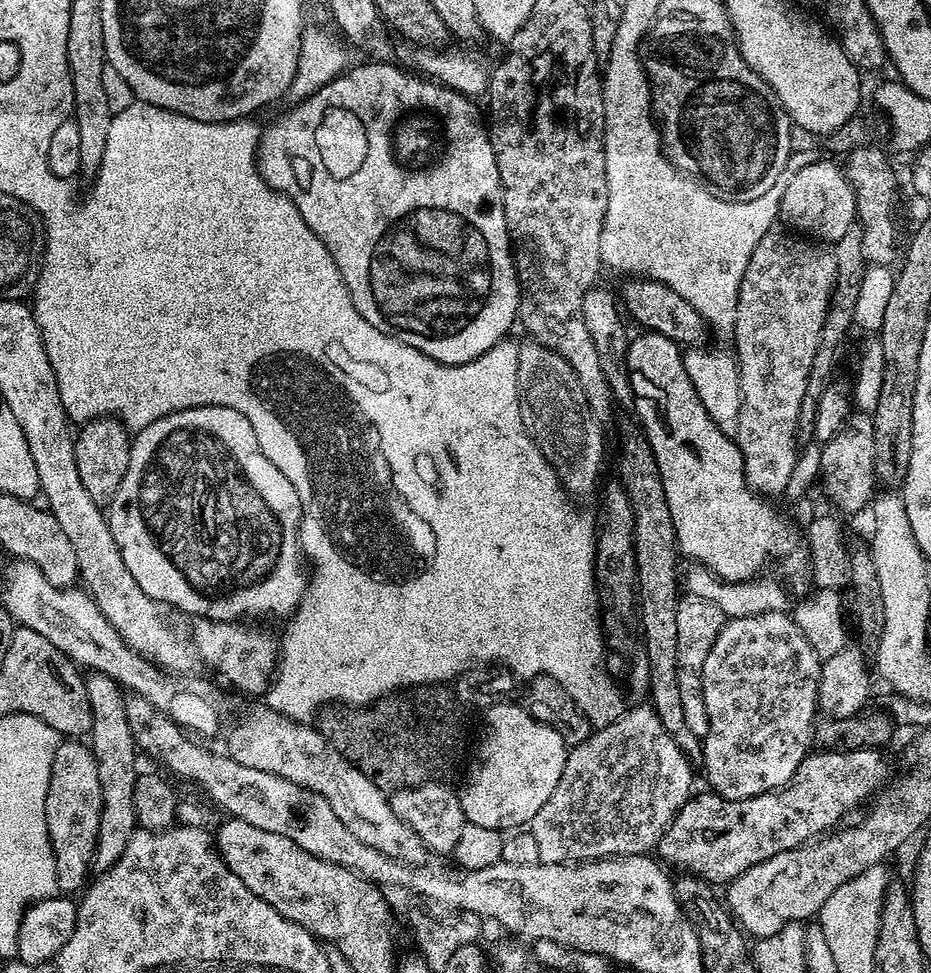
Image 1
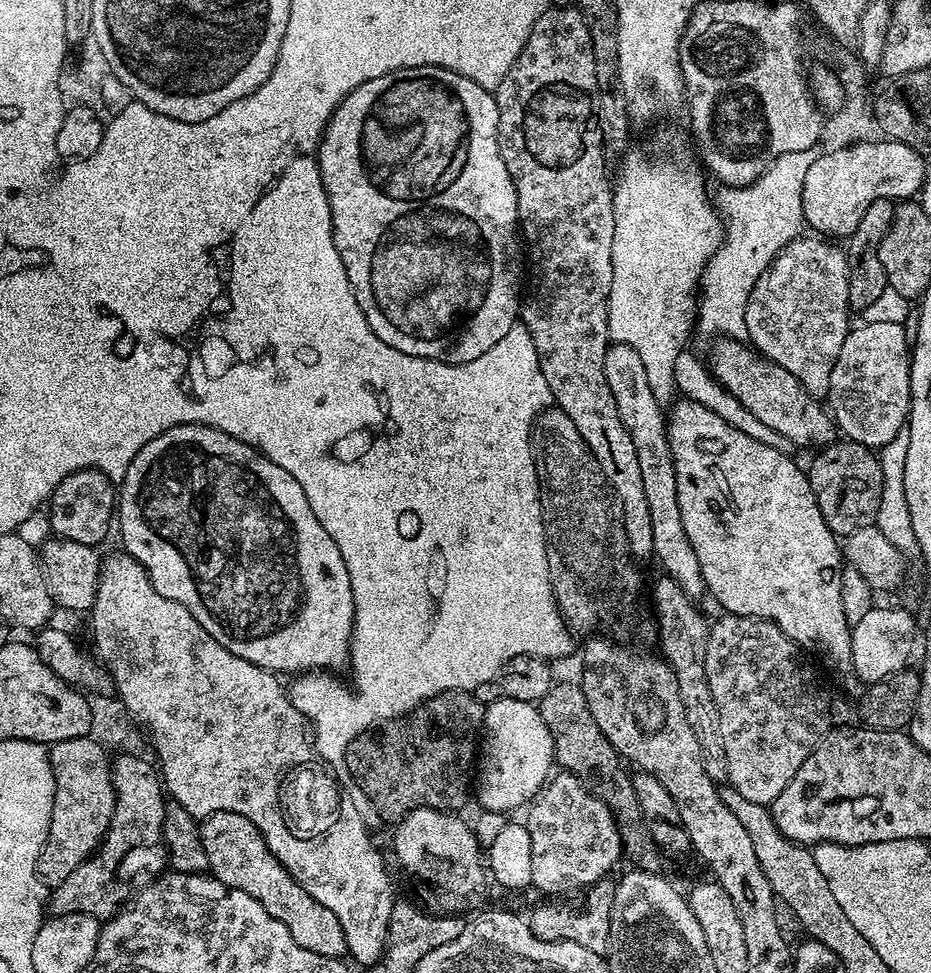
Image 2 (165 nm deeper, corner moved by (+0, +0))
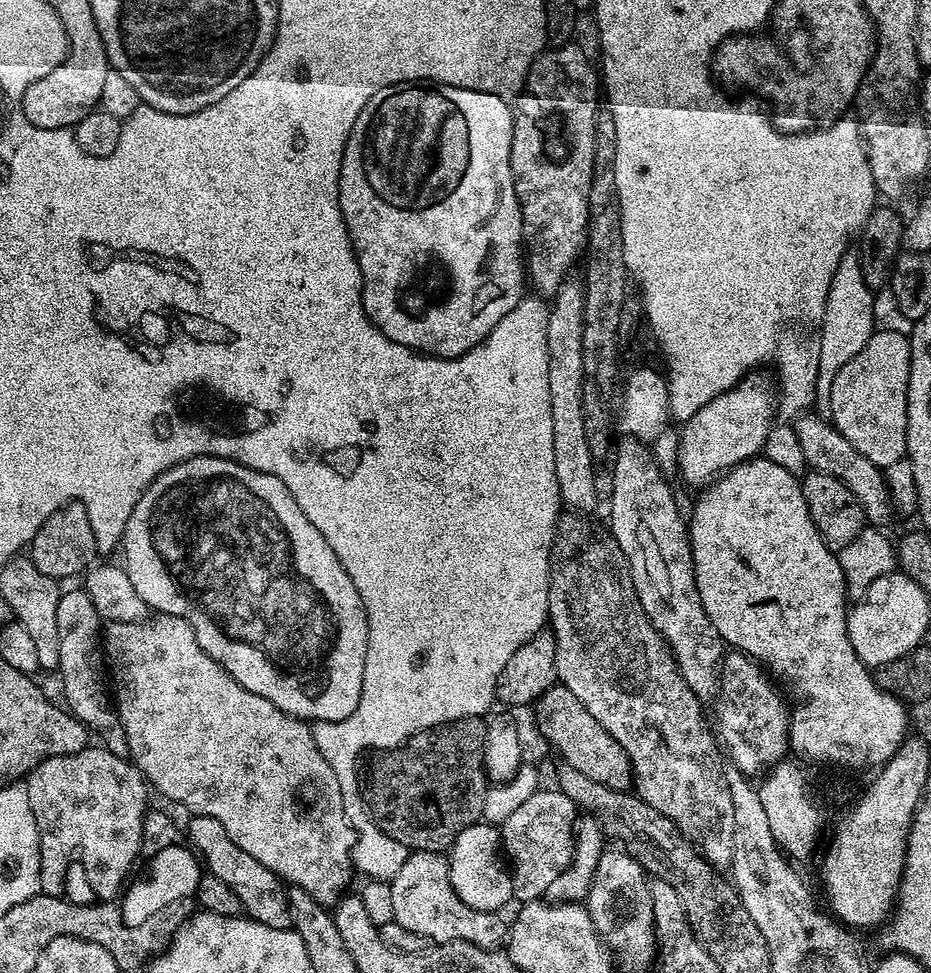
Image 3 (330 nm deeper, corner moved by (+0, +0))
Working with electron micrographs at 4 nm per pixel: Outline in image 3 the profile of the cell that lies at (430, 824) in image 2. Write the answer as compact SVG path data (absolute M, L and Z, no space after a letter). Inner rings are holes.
M413 851L406 862L402 862L402 870L398 870L387 885L391 919L428 942L448 944L452 940L461 940L477 944L479 948L495 949L499 945L496 943L505 939L506 924L499 920L497 913L472 909L458 896L451 885L448 865L447 855Z

